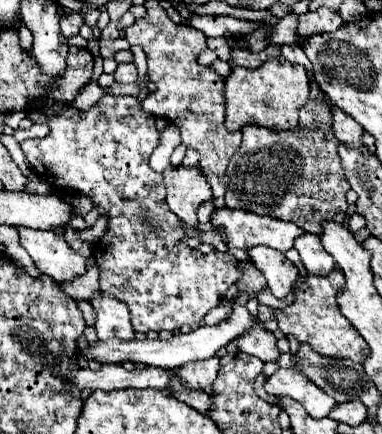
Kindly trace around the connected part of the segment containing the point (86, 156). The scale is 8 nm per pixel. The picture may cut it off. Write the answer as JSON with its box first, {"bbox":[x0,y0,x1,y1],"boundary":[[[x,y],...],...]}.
{"bbox":[21,94,241,332],"boundary":[[[103,94],[95,106],[77,110],[69,102],[43,96],[35,98],[27,110],[45,112],[49,116],[47,126],[51,130],[45,138],[25,140],[21,144],[29,164],[39,166],[39,170],[35,168],[35,174],[53,188],[63,190],[65,186],[67,190],[87,194],[93,206],[99,208],[101,216],[107,218],[107,232],[95,244],[93,258],[101,272],[101,290],[129,306],[133,328],[139,332],[171,330],[171,316],[193,316],[193,320],[199,322],[211,308],[219,306],[227,288],[237,284],[241,276],[241,262],[229,252],[201,254],[183,242],[187,236],[185,228],[165,204],[163,176],[149,166],[149,156],[159,144],[159,132],[155,128],[157,118],[141,108],[141,100],[131,94]]]}

